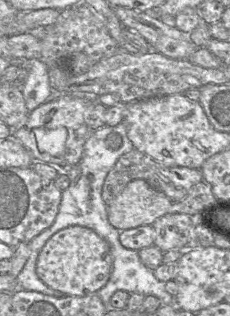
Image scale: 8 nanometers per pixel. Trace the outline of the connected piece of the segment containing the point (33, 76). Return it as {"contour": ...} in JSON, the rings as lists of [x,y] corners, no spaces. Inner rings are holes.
{"contour":[[[41,59],[23,60],[27,77],[21,83],[26,108],[29,112],[49,100],[54,92],[50,85],[48,66]]]}

